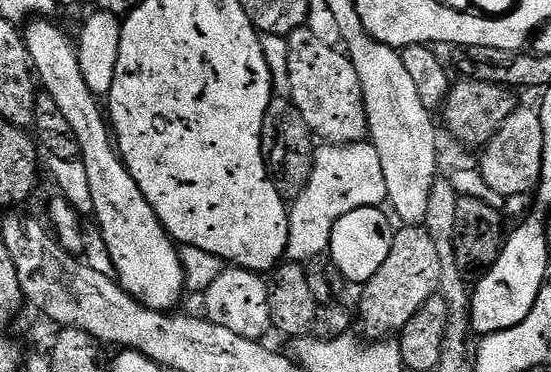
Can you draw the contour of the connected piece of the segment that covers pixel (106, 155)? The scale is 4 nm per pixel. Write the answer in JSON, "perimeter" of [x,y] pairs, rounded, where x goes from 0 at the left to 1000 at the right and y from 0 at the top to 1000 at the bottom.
{"perimeter":[[[85,48],[58,51],[42,81],[45,126],[53,142],[53,161],[58,185],[64,191],[64,210],[69,223],[78,228],[80,250],[107,280],[114,298],[114,315],[122,320],[122,333],[129,333],[129,355],[143,376],[147,401],[145,435],[151,452],[158,452],[158,487],[165,503],[165,548],[169,551],[167,583],[172,602],[183,616],[187,645],[194,656],[194,677],[201,677],[201,710],[209,710],[209,745],[218,758],[220,772],[234,788],[247,812],[258,812],[270,833],[292,833],[307,839],[316,831],[314,823],[328,801],[328,788],[338,788],[336,766],[336,712],[328,707],[328,677],[323,653],[309,640],[307,626],[296,613],[289,581],[267,548],[260,516],[252,516],[252,495],[230,462],[220,419],[212,409],[209,374],[201,358],[200,331],[194,325],[192,298],[180,277],[178,255],[158,237],[151,215],[151,194],[143,183],[140,159],[140,126],[131,99],[122,94],[100,65],[89,59]]]}

